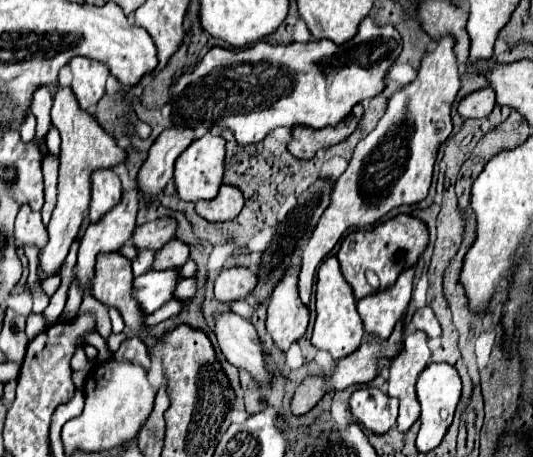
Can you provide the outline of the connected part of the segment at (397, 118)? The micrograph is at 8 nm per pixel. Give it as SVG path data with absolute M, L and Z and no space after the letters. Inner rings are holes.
M443 38L443 40L439 40L439 46L433 52L427 52L427 56L421 60L421 68L419 68L417 78L409 86L399 90L389 100L387 112L379 120L377 128L357 144L347 170L339 176L339 180L333 188L329 208L323 212L319 224L315 226L315 230L313 230L309 242L307 242L307 248L303 250L303 266L301 266L301 274L299 274L299 294L301 294L301 300L305 304L309 304L311 286L313 286L317 266L335 248L335 244L341 240L341 236L349 228L373 226L373 224L381 222L381 218L389 210L393 210L395 206L415 204L415 202L421 202L427 196L429 186L431 186L431 176L433 176L433 164L435 164L435 158L437 158L437 150L447 140L447 136L451 134L451 104L453 104L453 100L455 100L455 96L461 88L461 78L459 78L457 60L455 60L455 54L453 54L453 44L455 44L453 38Z

